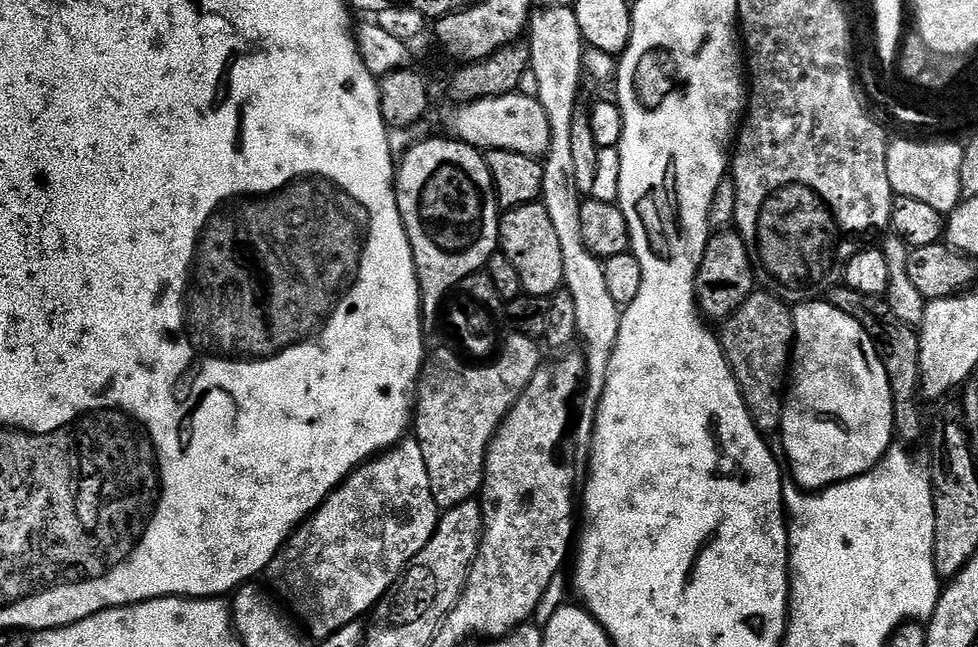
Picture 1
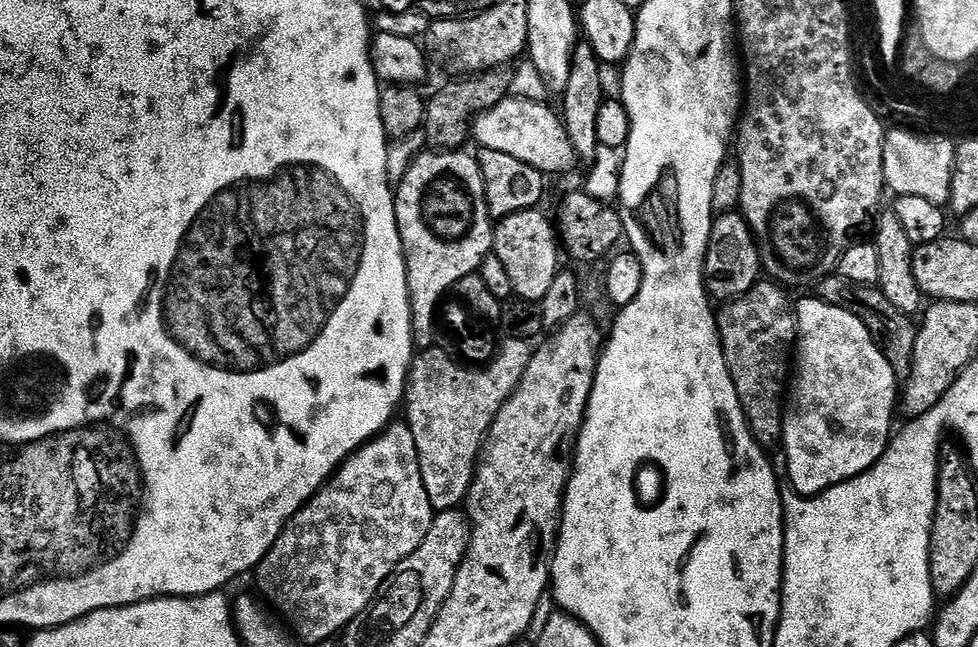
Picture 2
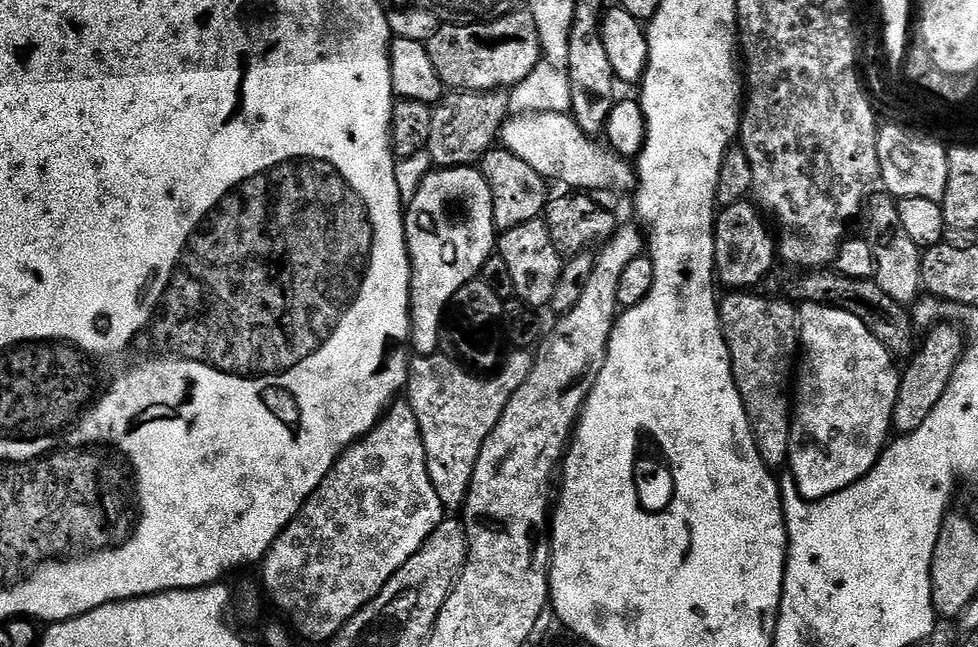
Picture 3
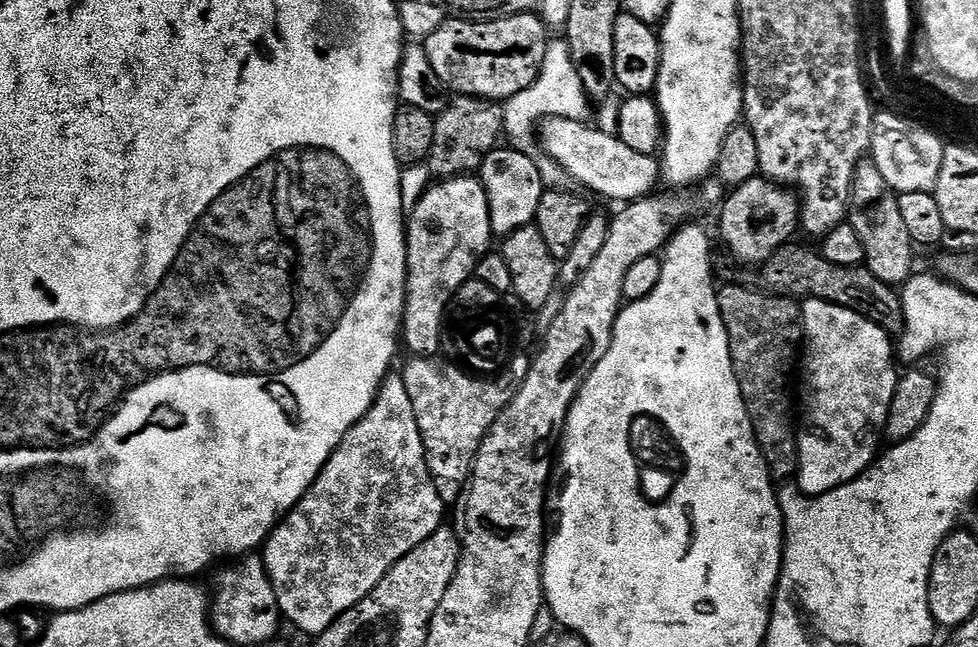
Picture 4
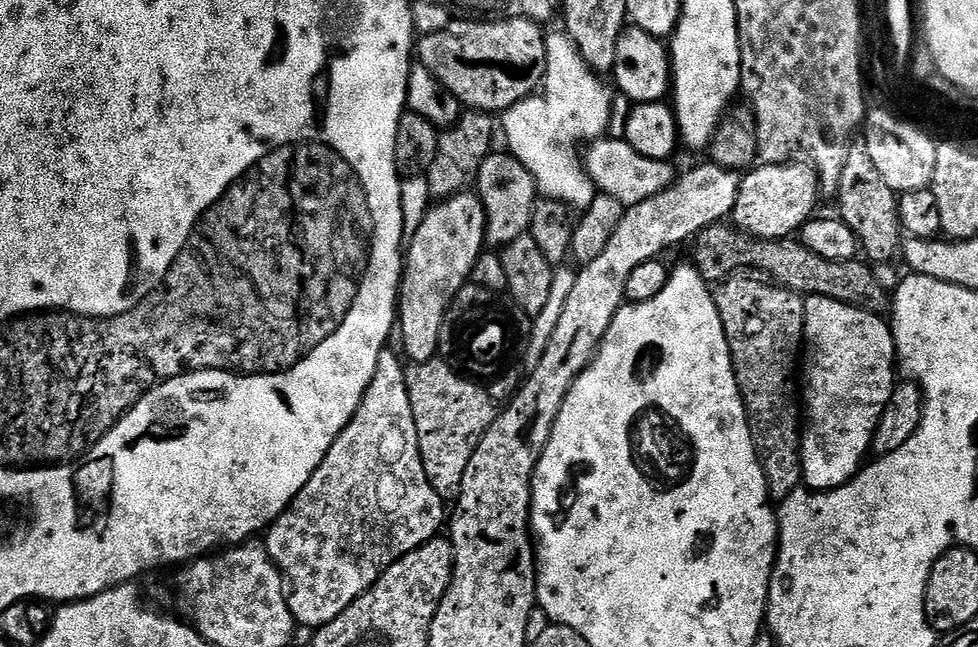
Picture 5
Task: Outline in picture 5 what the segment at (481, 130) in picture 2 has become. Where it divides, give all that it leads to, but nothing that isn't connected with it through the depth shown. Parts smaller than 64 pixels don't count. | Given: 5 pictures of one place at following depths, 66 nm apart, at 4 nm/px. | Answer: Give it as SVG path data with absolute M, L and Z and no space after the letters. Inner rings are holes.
M601 138L593 140L587 145L588 153L583 153L584 167L587 168L592 181L603 195L618 198L626 206L642 202L646 198L654 198L662 190L669 188L678 176L677 170L667 160L655 160L654 158L642 158L634 146L630 146L623 138L608 140Z

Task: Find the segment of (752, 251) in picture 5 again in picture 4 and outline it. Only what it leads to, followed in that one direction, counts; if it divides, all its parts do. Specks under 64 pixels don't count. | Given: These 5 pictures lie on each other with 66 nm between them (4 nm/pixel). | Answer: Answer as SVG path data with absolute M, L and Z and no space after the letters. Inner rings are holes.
M785 246L776 251L769 260L759 265L759 287L769 296L786 296L790 300L803 302L806 300L821 300L842 306L846 310L854 310L862 314L867 320L880 324L890 334L899 334L904 331L904 307L900 301L900 292L893 285L884 284L866 266L855 268L854 266L838 266L830 262L819 251L811 252L808 248L792 248Z

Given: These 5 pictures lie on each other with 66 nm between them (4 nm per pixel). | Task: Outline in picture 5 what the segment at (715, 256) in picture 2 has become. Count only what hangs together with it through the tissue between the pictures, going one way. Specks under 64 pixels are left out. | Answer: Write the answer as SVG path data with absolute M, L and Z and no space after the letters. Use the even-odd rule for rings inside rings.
M796 158L783 164L761 163L743 173L738 198L734 202L731 223L741 232L758 240L786 240L795 237L808 220L813 219L822 185L815 168Z

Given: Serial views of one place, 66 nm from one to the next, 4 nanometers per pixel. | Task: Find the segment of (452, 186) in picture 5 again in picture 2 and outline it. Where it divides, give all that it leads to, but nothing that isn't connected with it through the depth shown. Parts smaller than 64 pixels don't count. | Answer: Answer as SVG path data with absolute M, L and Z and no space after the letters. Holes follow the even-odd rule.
M493 70L456 78L453 84L440 88L427 101L428 113L424 115L424 130L429 145L441 152L454 152L465 147L474 132L474 121L483 112L489 112L498 102L509 99L512 90L512 72Z

